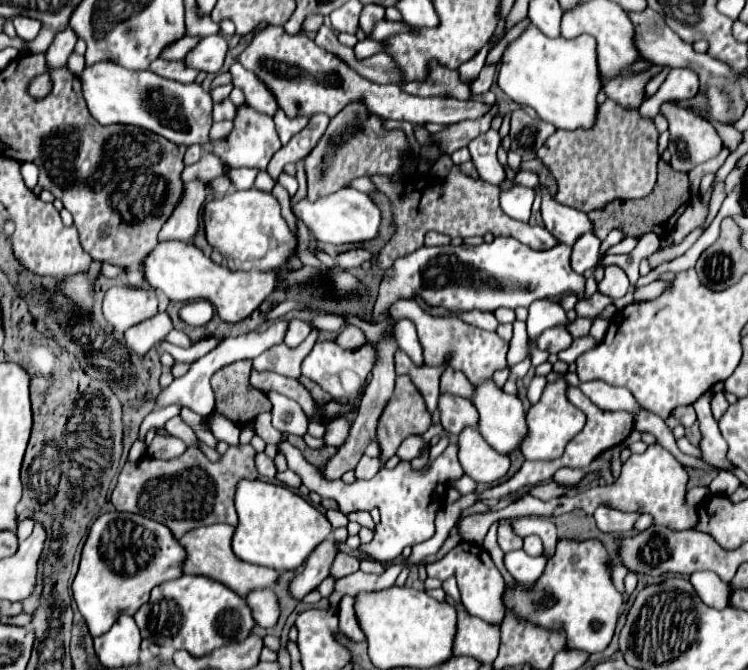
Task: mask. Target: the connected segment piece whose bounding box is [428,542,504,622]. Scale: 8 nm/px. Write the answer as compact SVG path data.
M460 542L444 558L428 564L428 576L438 578L438 580L448 580L450 576L454 576L458 580L462 602L470 614L476 614L486 622L502 622L504 606L500 602L502 602L502 594L504 594L504 578L502 578L500 570L494 566L490 554L482 546L470 544L470 542Z

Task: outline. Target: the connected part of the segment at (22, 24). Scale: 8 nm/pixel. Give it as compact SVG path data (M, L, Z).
M14 16L12 18L14 22L14 28L16 28L16 34L24 40L34 40L42 28L42 24L38 20L32 20L32 18L24 18L24 16Z

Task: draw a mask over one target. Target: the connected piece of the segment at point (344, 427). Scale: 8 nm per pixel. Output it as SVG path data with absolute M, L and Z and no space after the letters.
M336 418L336 420L330 420L326 424L326 444L328 446L340 446L344 444L344 440L348 438L348 428L352 426L352 420L346 420L346 418Z

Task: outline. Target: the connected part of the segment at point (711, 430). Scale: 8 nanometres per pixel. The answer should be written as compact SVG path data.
M710 392L704 394L696 404L696 414L700 422L700 448L704 462L716 466L716 468L732 468L732 464L726 458L726 442L718 430L718 422L710 414Z

